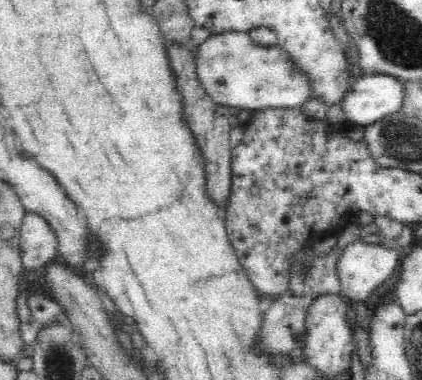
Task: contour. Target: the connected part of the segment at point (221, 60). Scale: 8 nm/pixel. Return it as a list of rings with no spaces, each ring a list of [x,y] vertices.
[[[229,30],[212,34],[195,47],[195,50],[197,79],[207,95],[219,105],[239,110],[300,108],[303,103],[311,99],[310,81],[298,69],[292,67],[287,52],[278,45],[265,47],[253,43],[249,32]]]

